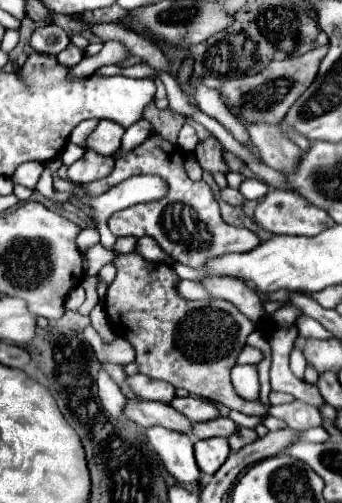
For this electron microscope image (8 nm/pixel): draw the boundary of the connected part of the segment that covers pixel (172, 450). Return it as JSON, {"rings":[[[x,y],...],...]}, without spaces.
{"rings":[[[148,428],[146,436],[166,470],[178,482],[188,484],[200,478],[200,470],[194,462],[194,442],[190,436],[166,428]]]}

